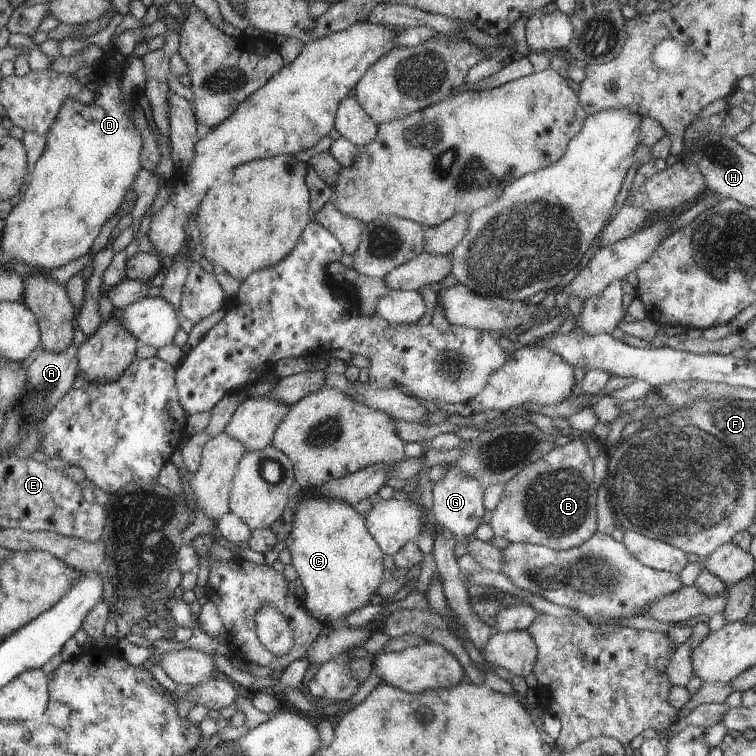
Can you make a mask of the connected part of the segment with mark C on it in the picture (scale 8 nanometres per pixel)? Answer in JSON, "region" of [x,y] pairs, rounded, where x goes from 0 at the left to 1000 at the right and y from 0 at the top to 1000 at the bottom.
{"region":[[[409,656],[398,661],[396,669],[390,672],[389,688],[389,698],[376,717],[382,730],[385,747],[393,757],[402,780],[401,802],[406,804],[411,817],[425,821],[426,825],[452,824],[456,813],[480,802],[480,794],[485,799],[488,788],[504,772],[505,728],[499,725],[500,720],[484,698],[480,683],[470,677],[466,669],[454,661],[443,661],[443,659],[427,661],[427,656]]]}

